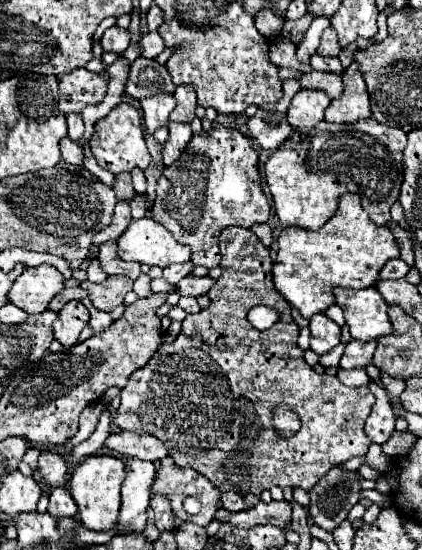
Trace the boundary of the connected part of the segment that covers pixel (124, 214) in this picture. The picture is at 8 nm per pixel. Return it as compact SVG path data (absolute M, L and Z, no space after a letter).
M119 201L114 209L112 223L108 225L108 229L106 229L104 233L98 233L92 243L94 243L94 245L102 245L102 243L106 243L106 241L114 241L116 235L120 235L120 231L130 223L131 219L130 202Z

